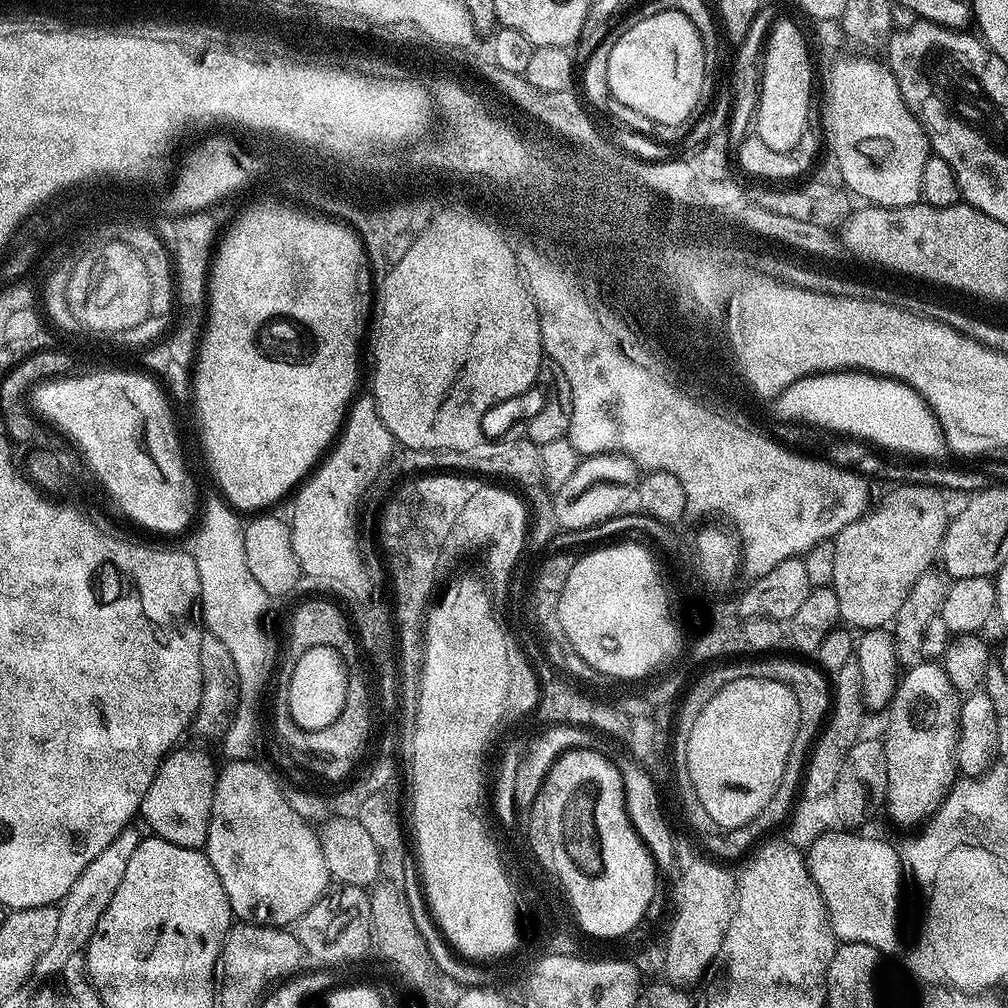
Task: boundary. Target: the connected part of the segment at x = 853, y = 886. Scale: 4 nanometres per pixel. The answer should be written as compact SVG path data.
M852 830L822 832L820 837L806 850L808 869L820 888L828 907L828 917L837 941L845 944L862 942L874 946L877 952L887 954L900 948L900 883L906 880L906 868L901 853L884 840L872 836L855 836Z

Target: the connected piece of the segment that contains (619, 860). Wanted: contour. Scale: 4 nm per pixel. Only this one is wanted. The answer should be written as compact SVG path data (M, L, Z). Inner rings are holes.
M570 748L550 766L530 809L530 826L534 830L532 846L568 884L570 894L576 900L577 915L574 919L579 931L588 936L601 936L604 940L612 940L615 936L627 937L628 932L641 927L650 900L658 889L656 862L640 841L628 816L624 806L625 795L626 785L620 772L607 757L596 748Z

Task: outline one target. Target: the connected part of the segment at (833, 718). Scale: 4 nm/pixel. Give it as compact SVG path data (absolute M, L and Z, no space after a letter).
M853 658L842 666L831 677L832 707L830 715L823 725L820 737L816 740L816 749L810 752L810 759L806 764L806 771L802 777L802 792L807 799L813 801L823 796L830 796L834 790L834 784L838 782L838 772L842 770L842 762L846 762L846 754L861 739L860 727L864 724L864 691L862 690L862 669Z

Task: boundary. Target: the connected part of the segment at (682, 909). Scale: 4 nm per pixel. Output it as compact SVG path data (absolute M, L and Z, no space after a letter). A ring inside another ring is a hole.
M696 858L680 872L680 881L676 884L676 917L664 948L664 972L669 981L684 986L694 983L704 971L705 975L713 967L736 913L737 877L724 869L727 867L708 860Z

